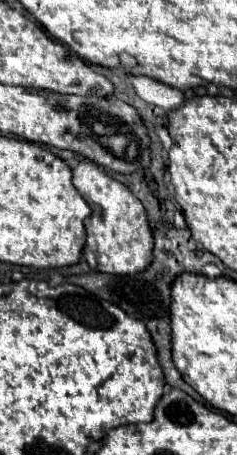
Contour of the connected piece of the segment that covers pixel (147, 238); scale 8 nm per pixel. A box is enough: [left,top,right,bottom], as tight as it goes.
[73,161,153,275]

